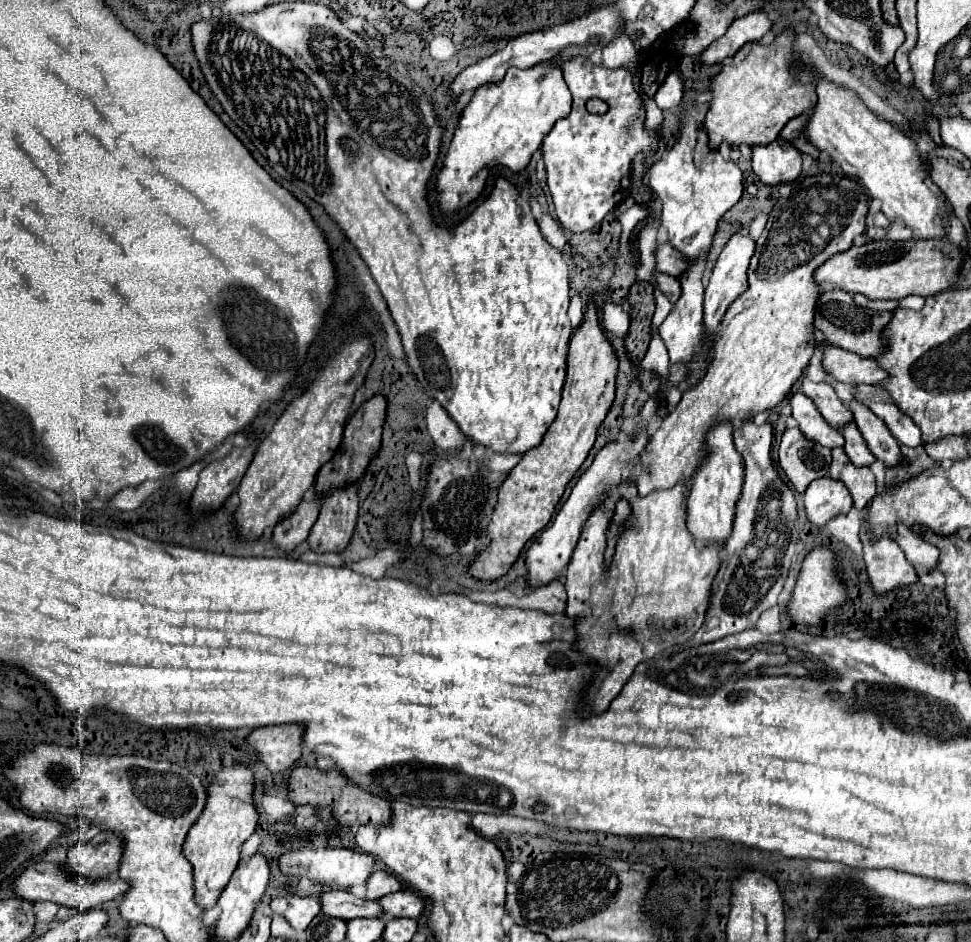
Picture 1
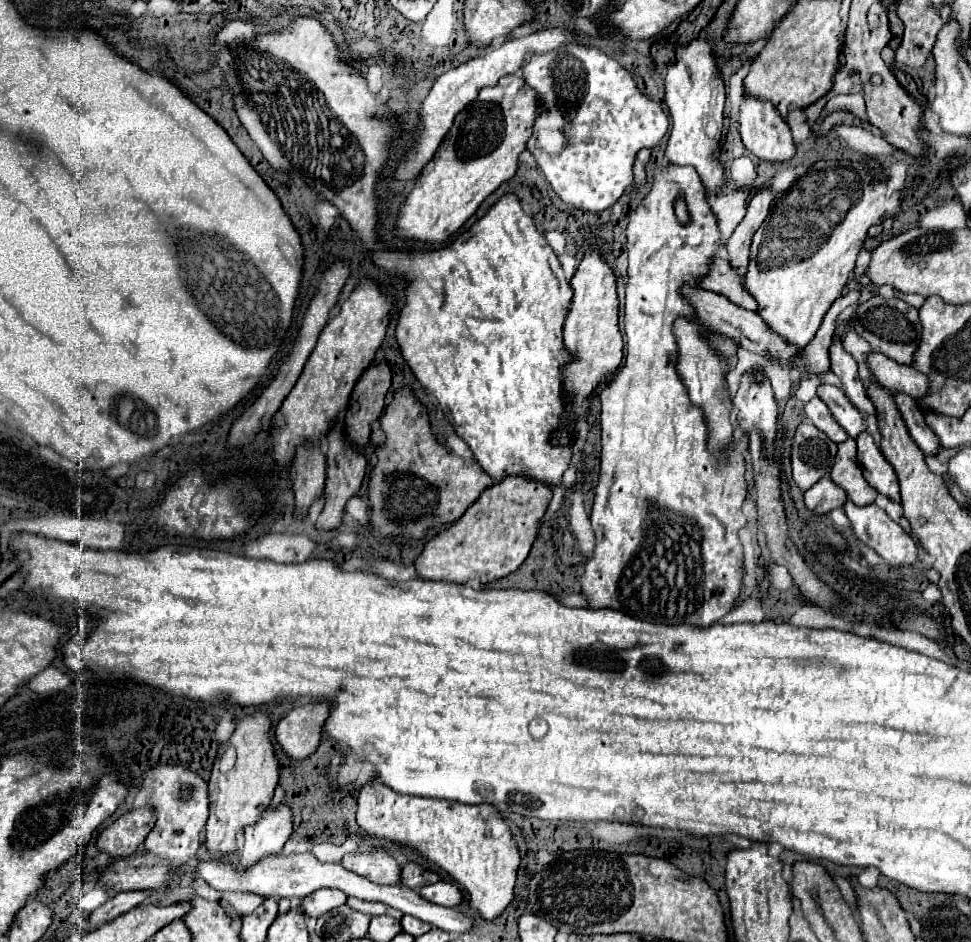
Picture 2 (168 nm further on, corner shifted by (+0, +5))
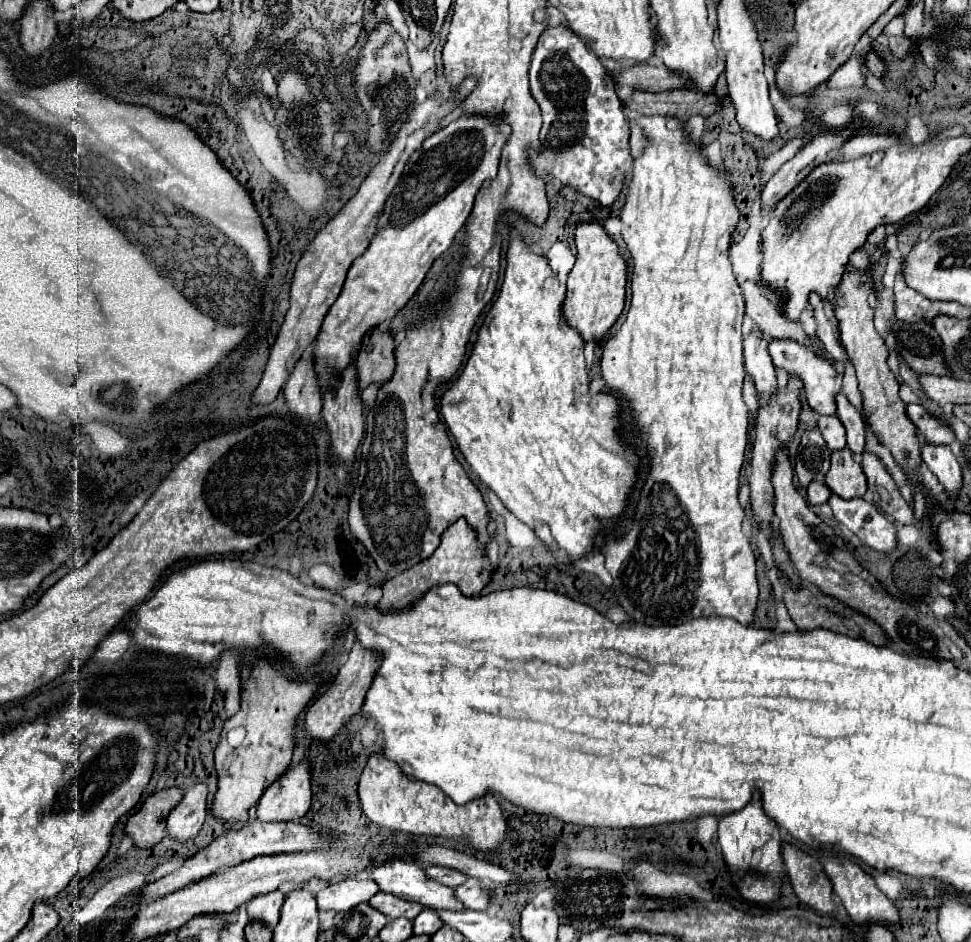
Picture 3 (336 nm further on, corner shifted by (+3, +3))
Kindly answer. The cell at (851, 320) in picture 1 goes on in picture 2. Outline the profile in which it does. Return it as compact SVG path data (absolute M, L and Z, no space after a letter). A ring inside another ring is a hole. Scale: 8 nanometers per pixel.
M878 294L862 304L862 316L848 320L848 326L858 336L868 340L874 350L880 350L882 354L896 360L898 364L910 364L914 348L918 348L918 332L922 330L918 324L916 308L902 302L900 298L882 298Z

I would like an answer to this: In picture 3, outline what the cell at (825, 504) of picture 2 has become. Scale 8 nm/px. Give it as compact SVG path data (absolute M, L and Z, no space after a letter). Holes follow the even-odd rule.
M815 480L815 482L811 482L811 484L807 486L807 500L809 500L811 506L825 504L829 496L831 496L831 492L829 492L827 486L825 486L823 482L819 482L819 480Z

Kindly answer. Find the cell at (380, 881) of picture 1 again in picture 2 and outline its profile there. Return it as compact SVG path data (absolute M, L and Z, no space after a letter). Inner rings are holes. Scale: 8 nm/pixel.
M406 864L402 866L402 872L400 872L400 884L406 888L414 888L414 890L426 884L434 884L438 880L440 876L436 872L424 872L418 864Z

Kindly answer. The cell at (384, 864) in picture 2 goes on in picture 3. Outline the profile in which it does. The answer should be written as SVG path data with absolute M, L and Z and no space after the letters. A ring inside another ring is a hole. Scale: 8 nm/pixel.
M387 862L387 866L379 866L379 870L367 870L367 874L383 892L395 894L399 898L407 898L437 910L465 910L455 896L455 888L427 878L425 868L419 862Z

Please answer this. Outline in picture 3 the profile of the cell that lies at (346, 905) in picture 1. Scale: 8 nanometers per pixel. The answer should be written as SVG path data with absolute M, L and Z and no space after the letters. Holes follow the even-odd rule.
M387 892L375 894L375 898L371 898L369 902L377 910L383 910L383 914L389 914L389 918L401 918L401 916L403 918L415 918L423 910L423 906L409 902L409 900L403 900L399 896L387 894Z

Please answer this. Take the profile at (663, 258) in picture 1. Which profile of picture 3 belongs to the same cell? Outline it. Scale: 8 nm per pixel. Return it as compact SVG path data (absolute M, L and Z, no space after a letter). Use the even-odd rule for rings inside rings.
M745 282L743 292L745 292L745 302L747 302L747 316L753 322L757 322L757 326L761 328L763 334L767 334L769 338L795 340L797 344L811 346L815 350L815 354L819 354L819 358L827 358L819 338L815 338L813 334L807 334L799 322L789 320L783 314L783 310L779 306L775 306L763 294L763 290L759 286L755 286L753 282Z

